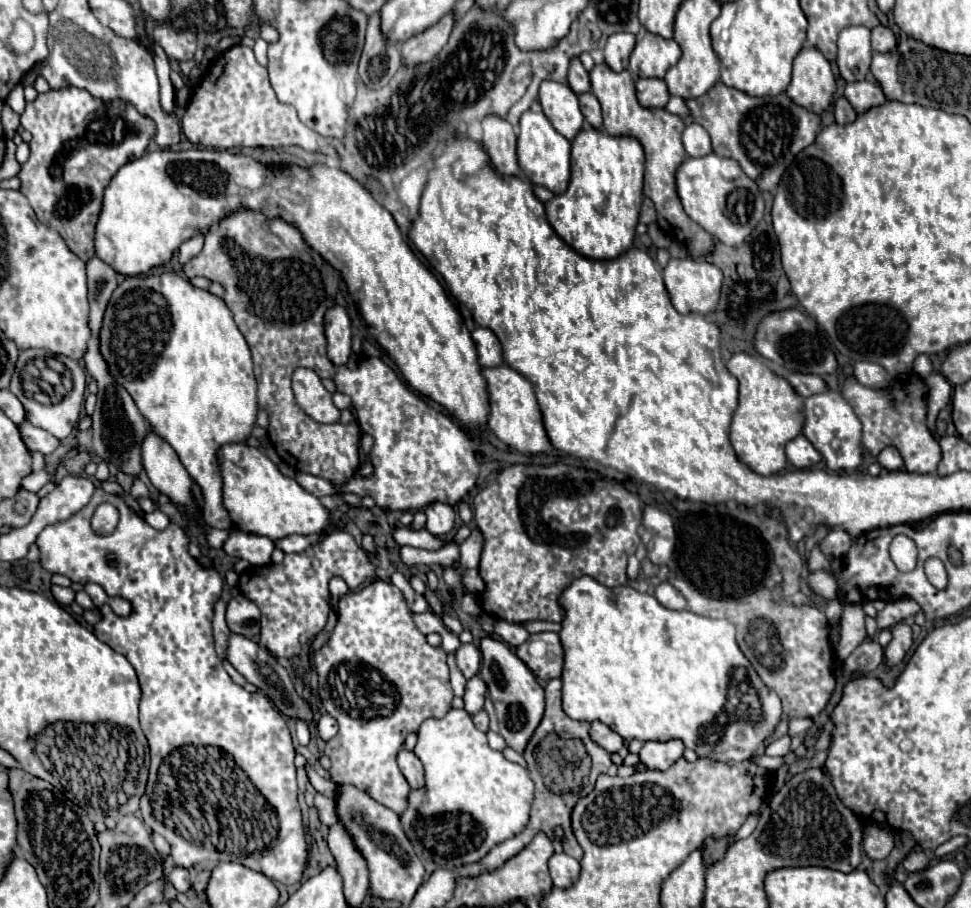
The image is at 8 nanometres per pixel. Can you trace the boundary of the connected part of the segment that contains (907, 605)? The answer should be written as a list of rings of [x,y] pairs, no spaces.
[[[895,600],[895,602],[887,602],[887,606],[877,612],[877,626],[881,628],[891,628],[893,624],[905,620],[911,614],[917,614],[921,608],[915,600]]]

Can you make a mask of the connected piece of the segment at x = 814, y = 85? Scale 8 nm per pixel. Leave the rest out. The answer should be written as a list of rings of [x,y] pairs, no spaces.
[[[803,46],[803,50],[793,60],[787,96],[799,106],[821,114],[833,102],[833,92],[835,76],[829,60],[821,54],[821,50]]]

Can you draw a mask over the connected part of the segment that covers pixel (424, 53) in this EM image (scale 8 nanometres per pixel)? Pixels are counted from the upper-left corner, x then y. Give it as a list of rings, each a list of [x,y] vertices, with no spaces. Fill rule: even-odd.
[[[449,12],[437,24],[429,26],[429,30],[423,30],[421,34],[407,38],[401,44],[403,62],[417,64],[417,62],[433,60],[439,54],[439,50],[445,46],[445,42],[449,40],[453,24],[455,24],[455,12]]]

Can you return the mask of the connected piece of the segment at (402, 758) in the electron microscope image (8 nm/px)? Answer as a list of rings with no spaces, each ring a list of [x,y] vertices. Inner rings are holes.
[[[401,748],[399,754],[397,754],[397,764],[399,764],[399,768],[401,768],[401,772],[407,778],[411,788],[421,786],[421,782],[423,782],[423,766],[421,766],[421,760],[411,750]]]

